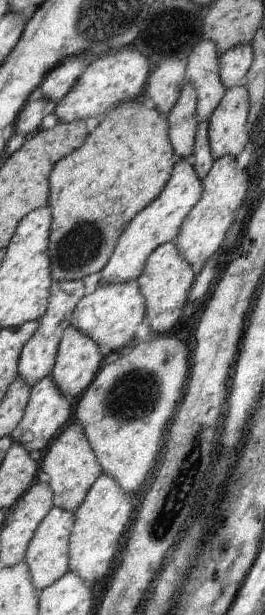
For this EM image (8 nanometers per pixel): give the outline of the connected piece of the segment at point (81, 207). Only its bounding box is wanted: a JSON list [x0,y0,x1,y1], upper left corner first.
[48,100,177,281]

